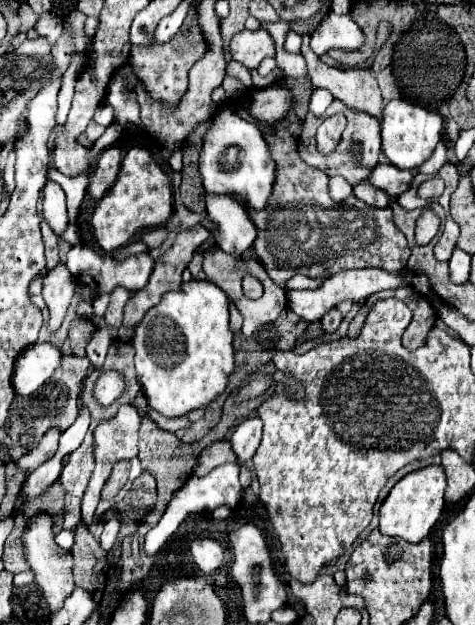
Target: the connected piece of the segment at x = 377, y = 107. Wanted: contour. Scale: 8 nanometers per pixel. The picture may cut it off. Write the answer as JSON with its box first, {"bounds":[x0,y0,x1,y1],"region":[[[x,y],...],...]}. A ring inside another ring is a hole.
{"bounds":[302,35,382,121],"region":[[[302,35],[302,55],[308,63],[308,77],[312,81],[312,85],[318,89],[328,89],[334,99],[340,99],[348,109],[352,111],[362,111],[362,113],[368,113],[372,117],[376,117],[378,121],[382,121],[382,97],[380,97],[380,89],[378,89],[378,83],[374,79],[374,73],[368,71],[368,69],[360,69],[360,67],[354,67],[354,69],[336,69],[336,67],[330,67],[326,63],[322,63],[318,59],[318,55],[314,55],[310,51],[310,41],[308,41],[308,35]]]}

